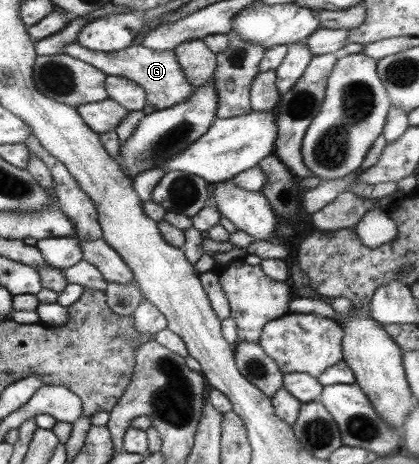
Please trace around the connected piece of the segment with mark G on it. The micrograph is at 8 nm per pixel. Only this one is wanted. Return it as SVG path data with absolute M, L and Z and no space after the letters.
M76 41L63 44L59 51L61 51L61 54L69 55L95 67L105 75L119 76L141 86L145 96L145 105L142 107L144 115L183 102L195 90L191 83L187 83L187 79L185 79L179 63L177 63L173 51L153 51L140 44L131 44L129 47L119 51L102 52L88 50L81 47Z

